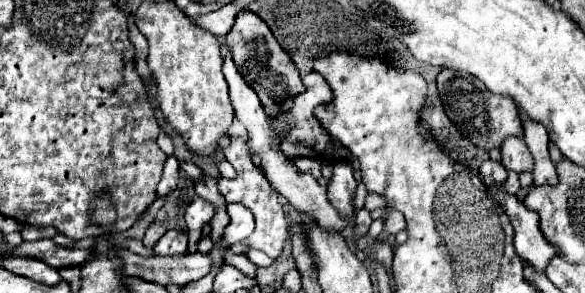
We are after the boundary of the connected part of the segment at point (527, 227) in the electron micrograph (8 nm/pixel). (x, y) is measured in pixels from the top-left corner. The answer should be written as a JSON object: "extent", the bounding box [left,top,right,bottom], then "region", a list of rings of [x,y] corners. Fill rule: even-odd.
{"extent":[497,189,557,273],"region":[[[497,189],[497,195],[501,195],[501,203],[505,207],[505,213],[511,219],[511,225],[515,229],[515,249],[517,255],[537,269],[539,273],[545,273],[549,261],[557,255],[555,247],[549,245],[539,229],[539,217],[535,211],[529,211],[523,203],[517,201],[515,195],[507,195],[503,189]]]}

